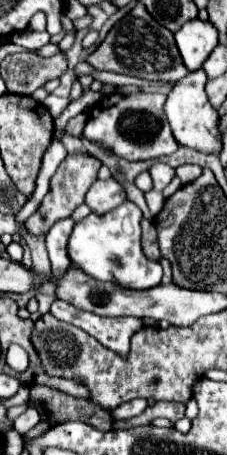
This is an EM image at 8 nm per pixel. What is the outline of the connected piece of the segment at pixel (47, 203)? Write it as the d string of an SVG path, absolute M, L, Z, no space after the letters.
M68 155L60 167L56 169L56 173L52 175L50 179L50 191L46 193L44 201L40 203L40 209L36 209L34 215L28 217L26 221L26 229L32 233L32 235L42 235L42 233L48 233L48 229L58 221L58 219L64 219L64 217L70 217L72 211L84 203L84 195L86 191L92 187L92 183L98 179L98 169L100 169L100 161L92 155Z

